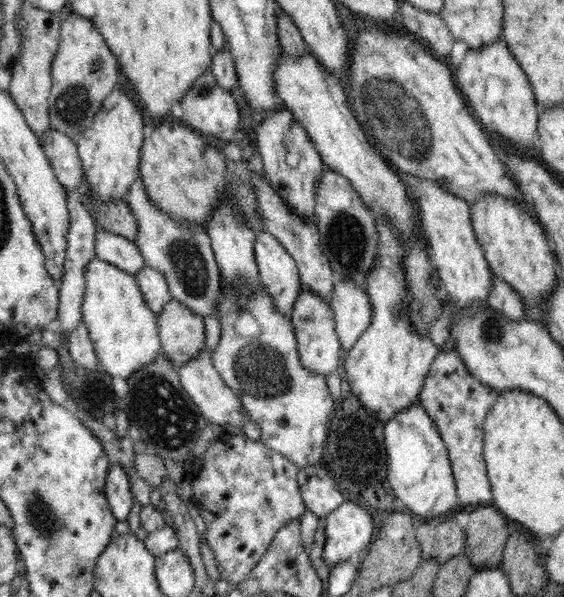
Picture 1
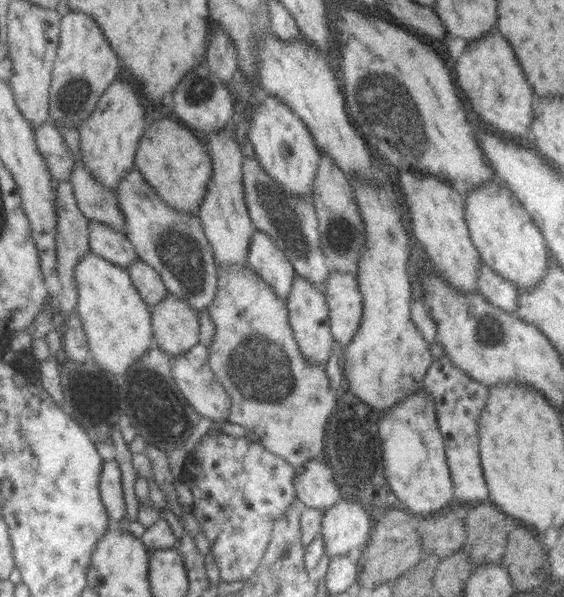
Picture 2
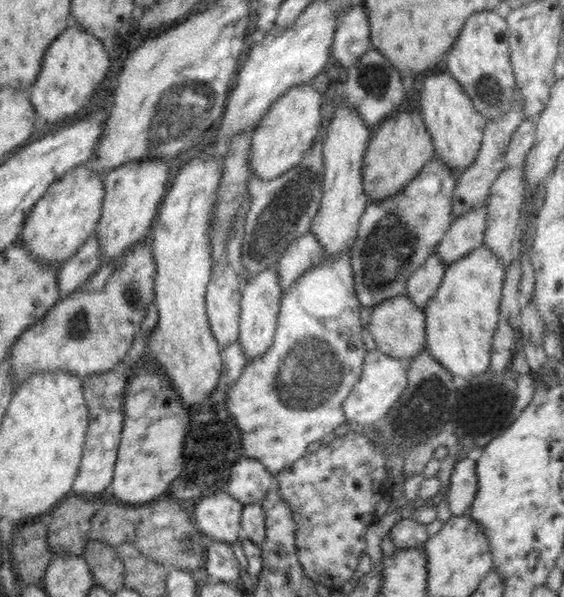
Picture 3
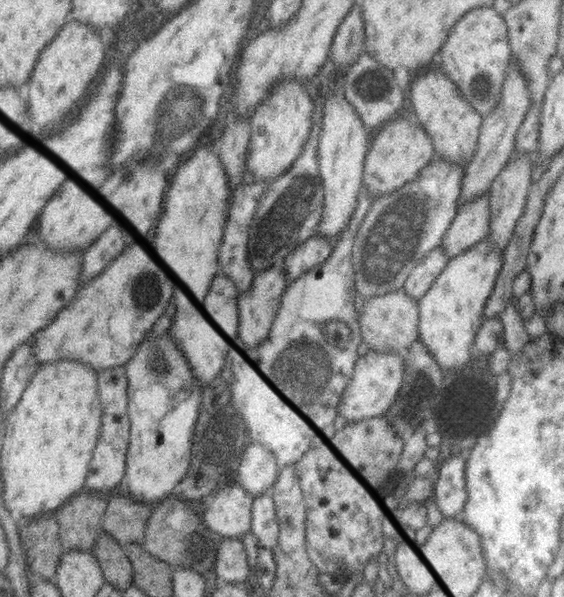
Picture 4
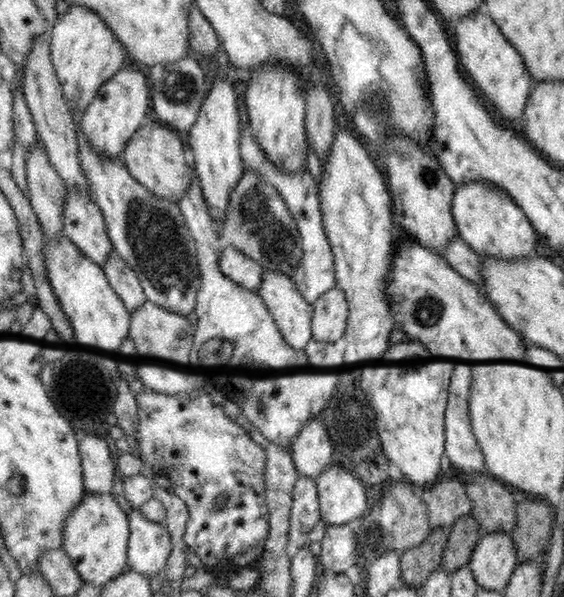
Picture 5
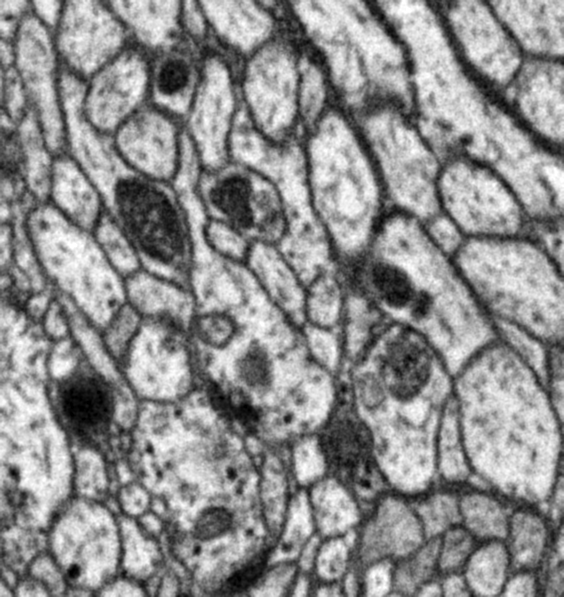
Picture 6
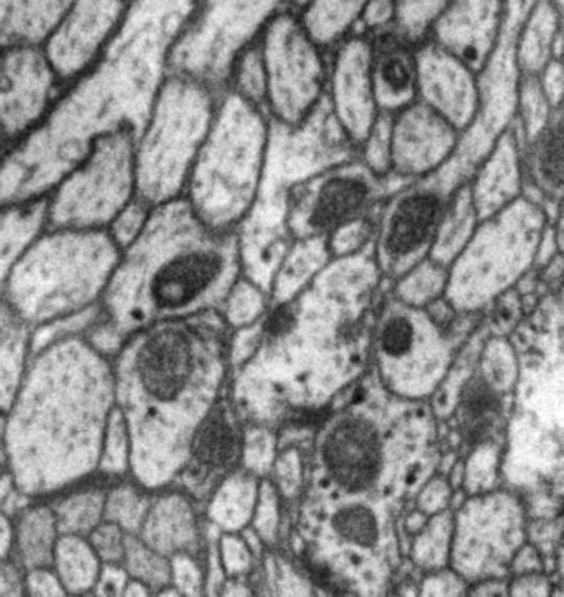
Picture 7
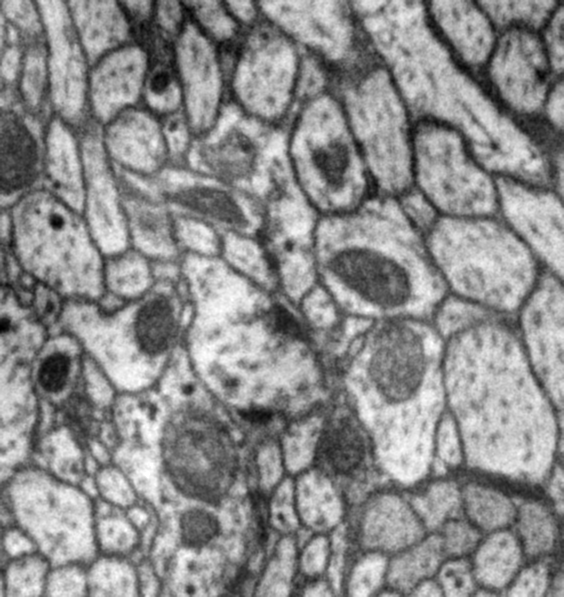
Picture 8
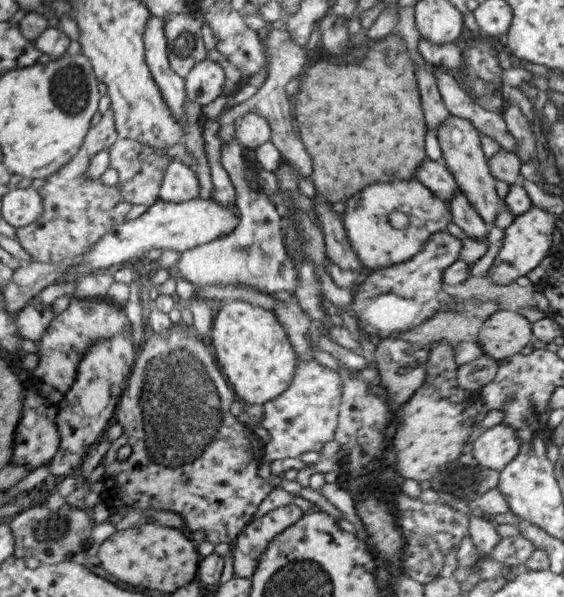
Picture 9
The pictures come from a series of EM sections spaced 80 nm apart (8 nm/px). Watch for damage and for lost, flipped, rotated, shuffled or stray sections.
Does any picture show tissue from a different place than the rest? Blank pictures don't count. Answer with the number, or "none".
9

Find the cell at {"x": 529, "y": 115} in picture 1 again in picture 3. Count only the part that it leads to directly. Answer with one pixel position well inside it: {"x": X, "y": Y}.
{"x": 77, "y": 63}

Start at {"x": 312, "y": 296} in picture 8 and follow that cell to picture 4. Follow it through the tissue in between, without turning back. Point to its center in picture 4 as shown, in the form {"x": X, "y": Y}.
{"x": 221, "y": 300}

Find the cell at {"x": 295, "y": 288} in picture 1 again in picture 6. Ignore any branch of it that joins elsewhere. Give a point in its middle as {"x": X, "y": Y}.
{"x": 224, "y": 239}

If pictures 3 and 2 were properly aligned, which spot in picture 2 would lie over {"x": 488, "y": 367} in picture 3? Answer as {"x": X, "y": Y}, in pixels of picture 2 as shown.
{"x": 86, "y": 353}

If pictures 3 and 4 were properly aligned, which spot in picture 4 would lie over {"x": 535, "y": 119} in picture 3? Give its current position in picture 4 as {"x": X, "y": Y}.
{"x": 531, "y": 121}

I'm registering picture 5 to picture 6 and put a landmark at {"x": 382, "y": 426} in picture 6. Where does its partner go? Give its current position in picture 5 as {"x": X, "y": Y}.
{"x": 385, "y": 403}

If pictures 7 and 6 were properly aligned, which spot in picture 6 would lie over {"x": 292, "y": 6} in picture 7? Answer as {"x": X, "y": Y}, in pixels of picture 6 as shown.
{"x": 271, "y": 6}

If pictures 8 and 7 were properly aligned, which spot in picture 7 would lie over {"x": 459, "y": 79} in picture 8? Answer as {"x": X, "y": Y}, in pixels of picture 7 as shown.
{"x": 91, "y": 79}

